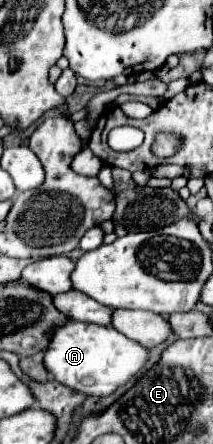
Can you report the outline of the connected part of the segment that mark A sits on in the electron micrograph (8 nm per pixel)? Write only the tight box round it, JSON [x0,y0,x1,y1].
[45,320,149,398]

